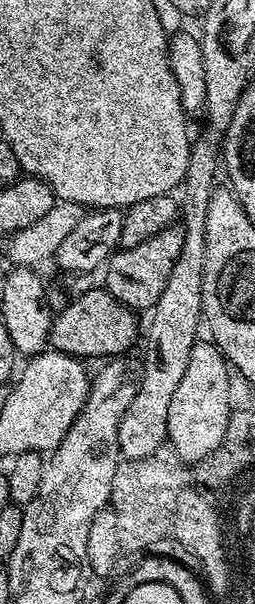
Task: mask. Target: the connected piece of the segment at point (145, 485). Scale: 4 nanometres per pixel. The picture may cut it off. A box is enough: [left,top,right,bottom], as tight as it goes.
[111,441,194,553]

